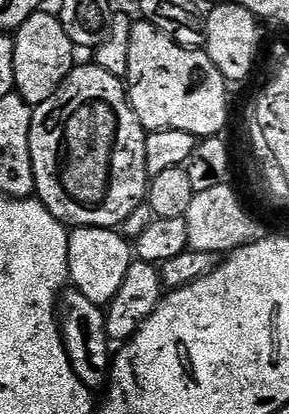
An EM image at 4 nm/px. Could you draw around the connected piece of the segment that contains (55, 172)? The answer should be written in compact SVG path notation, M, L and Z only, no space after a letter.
M77 65L62 81L50 101L32 112L30 157L34 165L35 198L55 219L72 227L119 228L145 202L150 176L146 169L148 132L138 121L128 100L125 80L95 65Z

